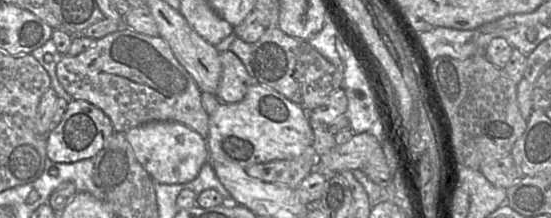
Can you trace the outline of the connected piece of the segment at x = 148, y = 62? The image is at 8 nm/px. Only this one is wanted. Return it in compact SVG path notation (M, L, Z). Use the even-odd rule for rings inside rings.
M120 26L115 32L96 39L95 44L85 52L76 56L64 55L56 65L56 74L69 95L101 109L117 132L125 133L133 127L154 121L175 121L188 126L205 139L207 137L209 115L201 104L201 90L160 36L149 36Z

